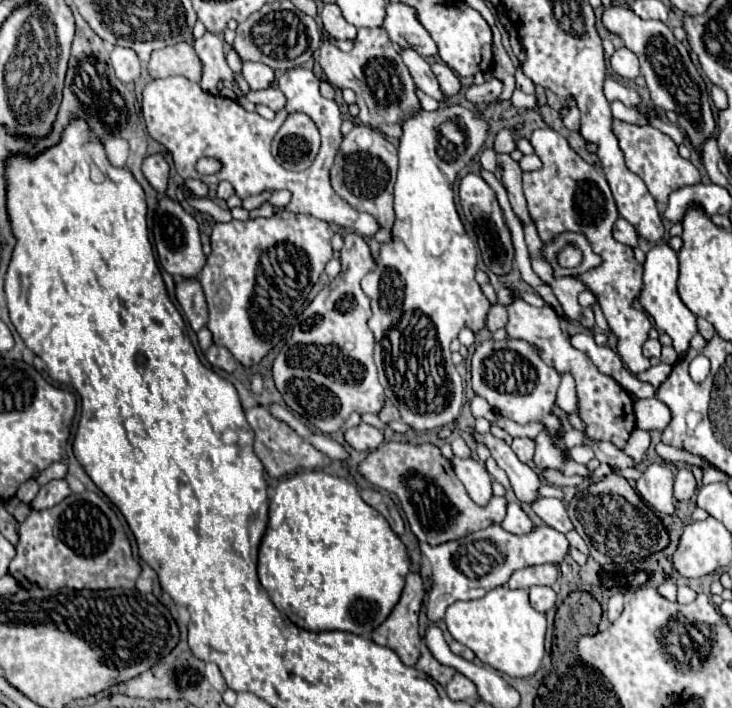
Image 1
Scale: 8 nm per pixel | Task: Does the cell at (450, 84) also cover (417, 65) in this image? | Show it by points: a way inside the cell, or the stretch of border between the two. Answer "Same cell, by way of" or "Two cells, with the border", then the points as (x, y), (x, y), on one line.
Two cells, with the border (431, 61), (430, 66), (441, 86), (441, 91), (448, 95), (448, 98)

